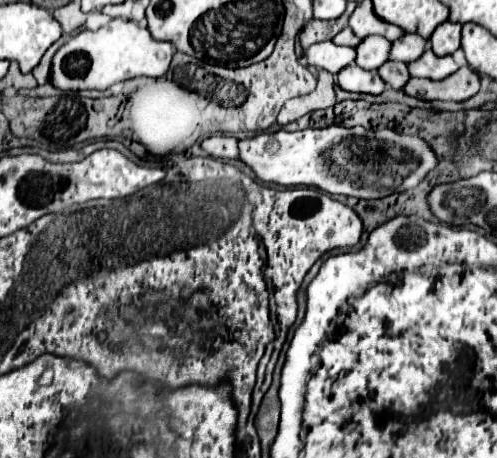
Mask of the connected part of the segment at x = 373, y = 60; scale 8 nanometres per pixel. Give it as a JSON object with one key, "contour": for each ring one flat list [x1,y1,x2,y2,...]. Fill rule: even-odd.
{"contour":[[369,36,357,46,357,66,365,70,377,70,389,60,391,42,383,36]]}

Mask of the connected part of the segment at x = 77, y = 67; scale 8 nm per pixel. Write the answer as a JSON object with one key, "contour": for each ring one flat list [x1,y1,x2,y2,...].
{"contour":[[115,18,95,32,79,32,57,50,51,66,51,84,61,90,107,90,115,82,137,76,159,78,169,72,173,52,171,42,155,40,151,32,137,22]]}

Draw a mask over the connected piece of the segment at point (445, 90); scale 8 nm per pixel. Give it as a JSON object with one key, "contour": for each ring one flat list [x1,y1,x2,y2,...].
{"contour":[[463,66,459,72,451,74,447,80,431,82,423,78,411,78,411,84,407,84,405,92,409,96,421,98,421,100,453,100,463,102,473,98,481,88,479,76,469,68]]}

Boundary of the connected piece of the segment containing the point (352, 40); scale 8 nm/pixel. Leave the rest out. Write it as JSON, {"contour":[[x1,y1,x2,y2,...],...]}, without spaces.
{"contour":[[345,28,345,30,341,30,341,32,333,38,333,42,339,44,339,46,357,46,357,44,361,42,361,38,357,38,357,36,351,32,351,28]]}

